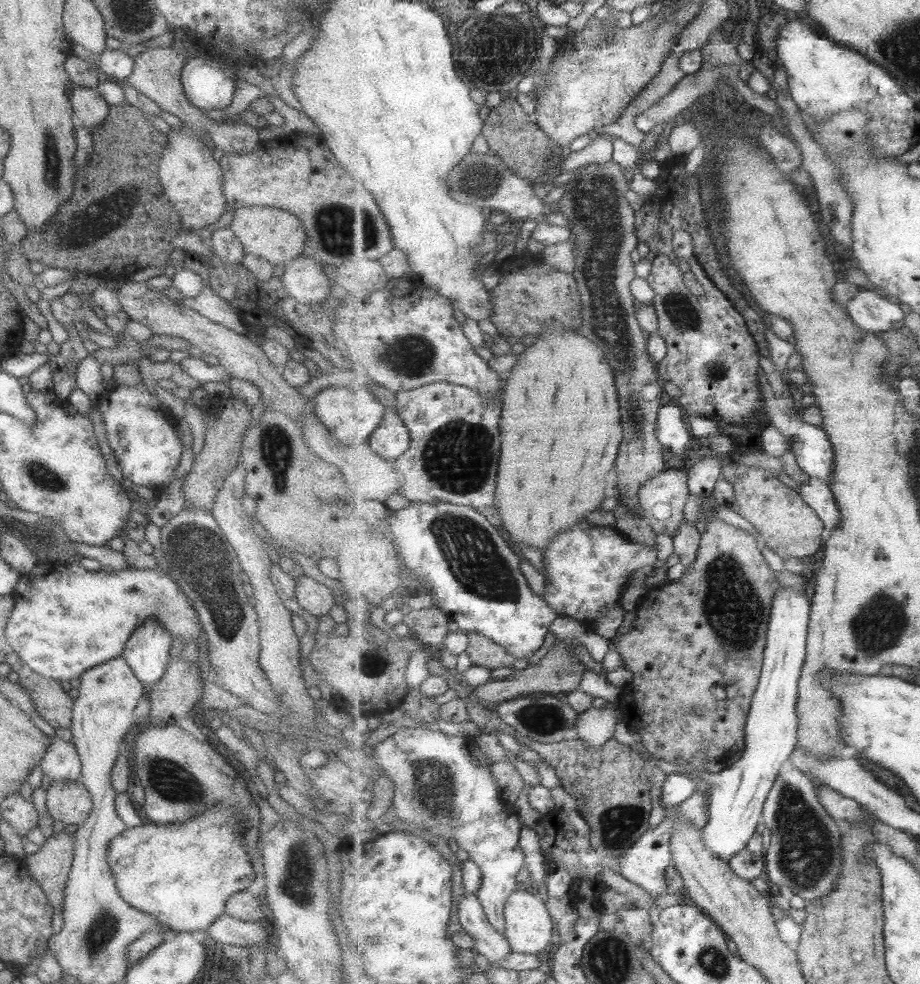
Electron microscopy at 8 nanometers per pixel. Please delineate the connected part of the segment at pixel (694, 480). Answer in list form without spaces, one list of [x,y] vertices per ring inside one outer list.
[[[704,457],[699,463],[696,463],[689,471],[690,490],[692,495],[699,497],[708,497],[714,490],[716,484],[723,478],[722,457]]]

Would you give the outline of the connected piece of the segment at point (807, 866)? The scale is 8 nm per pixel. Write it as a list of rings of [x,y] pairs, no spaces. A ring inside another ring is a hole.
[[[788,761],[765,806],[764,823],[772,831],[772,844],[766,854],[766,878],[772,889],[791,888],[806,902],[834,893],[846,869],[844,826],[829,814],[816,791],[817,784],[808,774]]]

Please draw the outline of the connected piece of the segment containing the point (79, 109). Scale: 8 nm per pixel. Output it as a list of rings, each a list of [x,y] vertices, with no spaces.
[[[73,85],[69,100],[76,121],[90,132],[94,126],[102,124],[110,112],[110,104],[94,88]]]

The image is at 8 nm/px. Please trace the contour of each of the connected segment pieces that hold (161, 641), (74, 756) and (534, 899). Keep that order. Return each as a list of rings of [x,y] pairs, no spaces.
[[[154,617],[146,619],[130,635],[122,655],[140,682],[154,684],[164,676],[172,641],[172,635]]]
[[[55,736],[41,761],[42,770],[50,781],[81,781],[81,759],[73,742]]]
[[[522,888],[509,899],[505,913],[513,950],[544,956],[557,930],[546,900]]]

